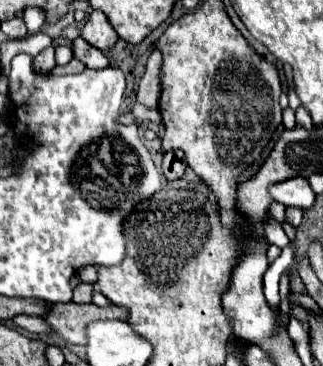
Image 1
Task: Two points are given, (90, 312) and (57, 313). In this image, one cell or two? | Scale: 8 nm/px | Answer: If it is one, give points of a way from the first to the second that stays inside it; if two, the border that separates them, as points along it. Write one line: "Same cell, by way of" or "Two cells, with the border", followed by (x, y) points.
Same cell, by way of (73, 308)

